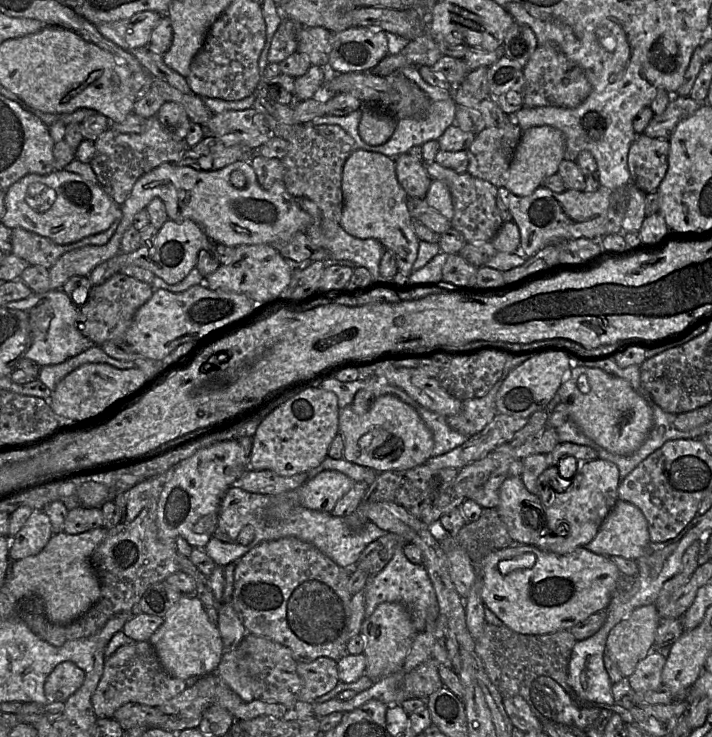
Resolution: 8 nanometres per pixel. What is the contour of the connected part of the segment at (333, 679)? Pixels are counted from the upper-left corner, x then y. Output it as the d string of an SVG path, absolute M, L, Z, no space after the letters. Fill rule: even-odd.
M318 657L311 662L298 662L296 666L302 680L298 700L314 701L332 690L339 682L337 661L328 657Z

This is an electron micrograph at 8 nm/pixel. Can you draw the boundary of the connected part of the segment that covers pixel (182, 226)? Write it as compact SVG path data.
M167 219L156 236L131 253L118 253L111 259L95 267L86 277L91 286L103 284L122 267L137 265L151 271L169 285L180 283L196 266L198 255L202 249L209 246L209 239L200 226L191 220L175 222Z

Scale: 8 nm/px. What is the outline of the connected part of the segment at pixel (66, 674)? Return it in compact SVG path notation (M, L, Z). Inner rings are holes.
M71 661L59 663L44 684L44 694L48 701L65 703L81 687L85 674Z

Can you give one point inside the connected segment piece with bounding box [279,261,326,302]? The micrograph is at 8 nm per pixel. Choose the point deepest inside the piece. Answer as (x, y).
(303, 284)

